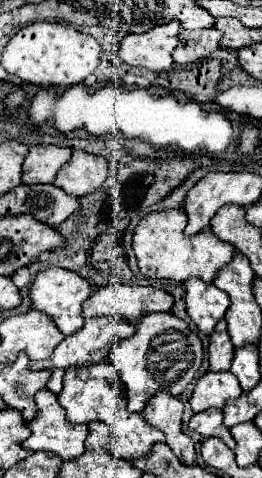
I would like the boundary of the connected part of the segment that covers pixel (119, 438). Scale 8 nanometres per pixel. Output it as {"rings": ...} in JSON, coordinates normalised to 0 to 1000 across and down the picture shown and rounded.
{"rings":[[[389,753],[389,757],[336,766],[328,774],[336,774],[336,795],[298,791],[305,774],[282,774],[282,770],[252,774],[244,812],[221,824],[221,837],[229,837],[237,854],[252,858],[252,874],[267,883],[298,883],[298,887],[336,887],[344,879],[405,883],[420,891],[427,910],[412,941],[427,950],[443,950],[450,958],[481,958],[481,962],[496,962],[527,950],[557,950],[580,937],[580,929],[595,929],[595,925],[626,925],[626,908],[611,908],[611,900],[565,891],[550,883],[542,866],[489,862],[473,799],[458,799],[458,782],[443,774],[443,766],[427,766],[412,753]]]}

